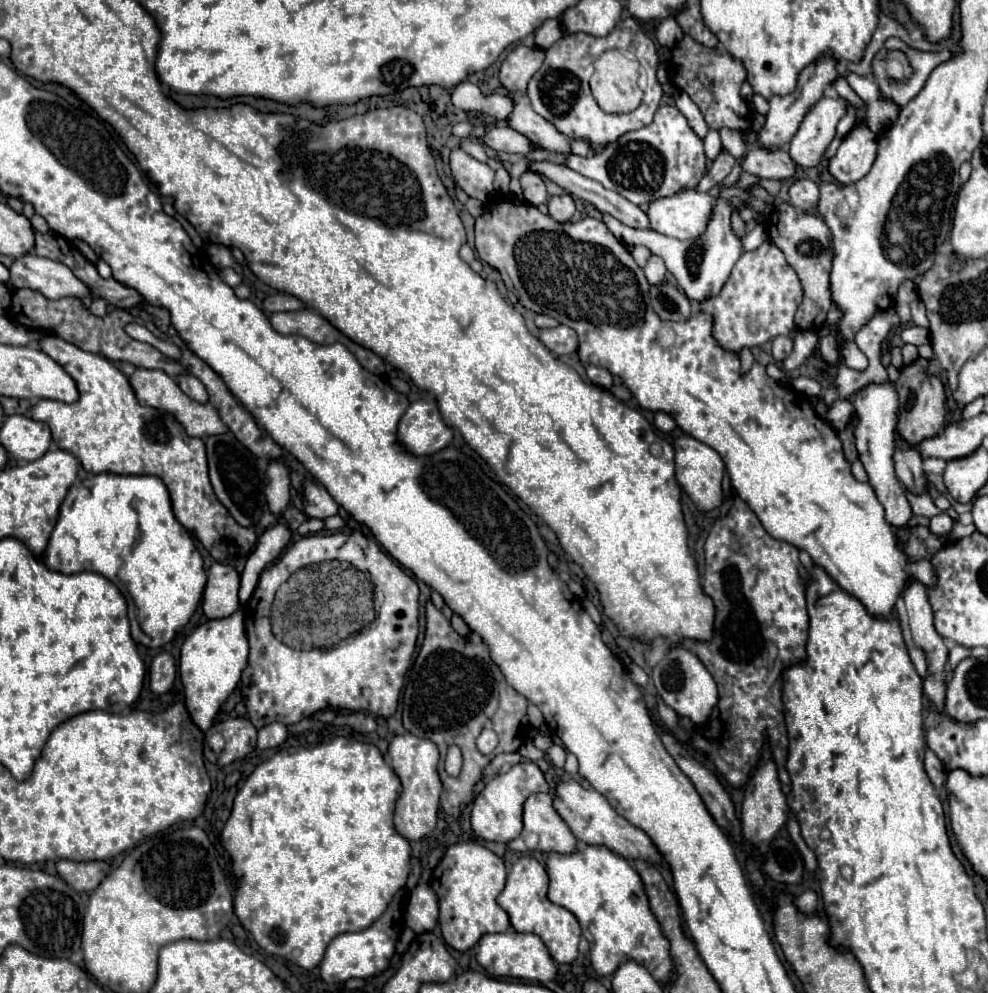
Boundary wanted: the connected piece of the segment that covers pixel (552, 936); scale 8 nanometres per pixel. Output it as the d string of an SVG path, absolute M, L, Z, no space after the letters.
M522 856L514 862L512 870L508 872L506 888L498 896L498 904L508 912L510 924L516 932L532 932L542 938L546 948L550 950L556 962L574 962L578 956L578 942L580 942L580 924L572 912L562 906L556 906L548 900L548 874L546 868L534 856Z

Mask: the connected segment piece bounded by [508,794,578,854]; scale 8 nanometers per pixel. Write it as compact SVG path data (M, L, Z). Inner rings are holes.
M532 794L526 804L524 804L524 830L520 834L520 838L508 842L510 850L518 850L522 854L530 854L530 852L574 852L578 840L576 836L570 832L570 828L566 828L566 822L558 816L550 794Z

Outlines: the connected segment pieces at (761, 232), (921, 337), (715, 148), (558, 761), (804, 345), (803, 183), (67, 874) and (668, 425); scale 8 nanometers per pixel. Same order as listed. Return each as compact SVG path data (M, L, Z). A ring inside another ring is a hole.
M758 224L752 232L748 232L748 236L744 236L744 250L754 250L754 248L758 248L764 240L768 238L768 234L766 234L766 228L762 226L762 224Z
M906 326L900 336L902 336L904 342L910 342L910 344L914 344L914 346L926 344L926 342L930 340L928 328L920 328L920 326Z
M710 128L706 138L704 138L704 150L706 150L706 156L710 160L714 160L718 156L718 152L722 150L722 142L720 142L720 136L718 136L718 130L716 128Z
M556 742L556 744L552 744L550 748L548 748L548 752L546 752L548 756L550 756L550 760L552 760L552 764L556 766L556 768L562 768L564 766L564 760L566 760L566 752L564 752L564 748Z
M800 330L796 334L796 338L794 338L794 350L792 350L792 354L782 360L784 372L788 374L788 372L796 370L816 350L816 344L818 344L818 336L812 330L810 332L802 332Z
M796 180L790 186L790 204L802 212L812 212L818 206L820 190L812 180Z
M58 860L56 870L76 892L92 892L94 888L98 888L98 884L112 868L104 860L92 860L92 862Z
M656 412L656 414L654 414L654 424L656 424L656 428L658 428L660 432L672 432L672 430L676 428L674 420L672 420L666 412Z

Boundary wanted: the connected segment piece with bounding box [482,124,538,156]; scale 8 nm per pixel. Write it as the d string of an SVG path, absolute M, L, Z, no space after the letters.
M506 124L494 126L490 128L484 138L482 138L490 148L500 150L500 152L508 152L508 154L520 154L520 156L528 156L534 148L538 148L530 138L522 136L520 132L508 128Z

